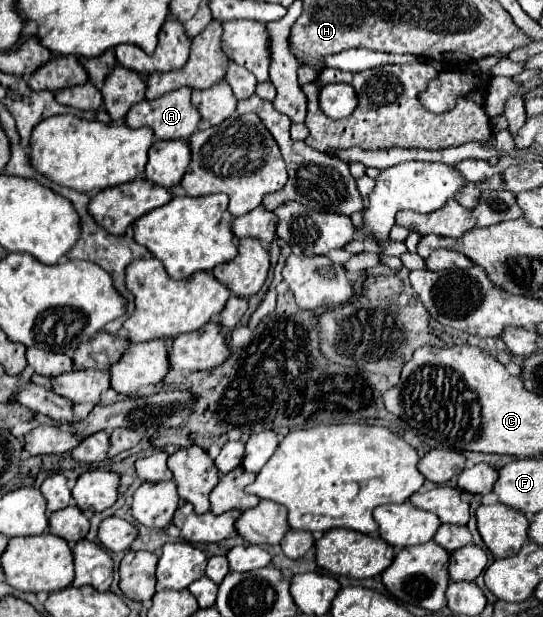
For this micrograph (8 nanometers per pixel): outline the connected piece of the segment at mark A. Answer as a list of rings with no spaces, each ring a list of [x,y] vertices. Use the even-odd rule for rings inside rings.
[[[178,88],[156,100],[142,100],[126,114],[126,124],[130,128],[148,126],[160,140],[190,138],[200,122],[200,112],[192,106],[190,94],[190,88]]]

